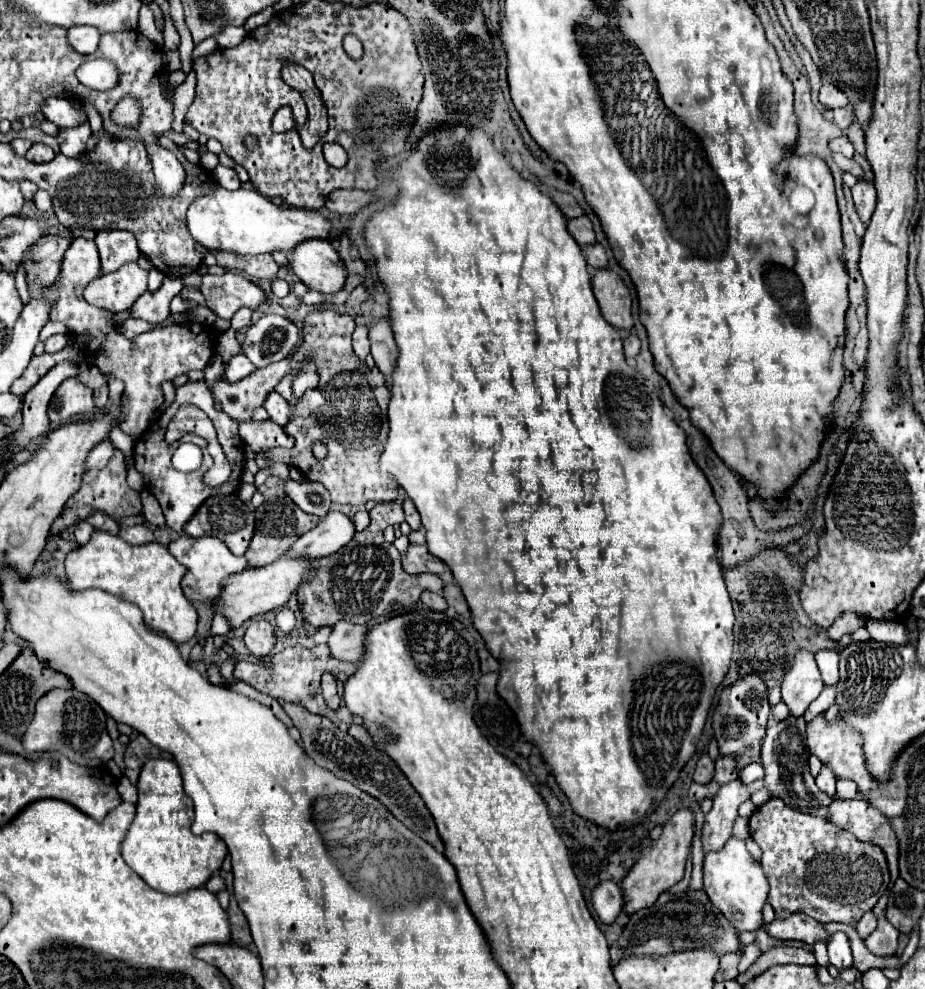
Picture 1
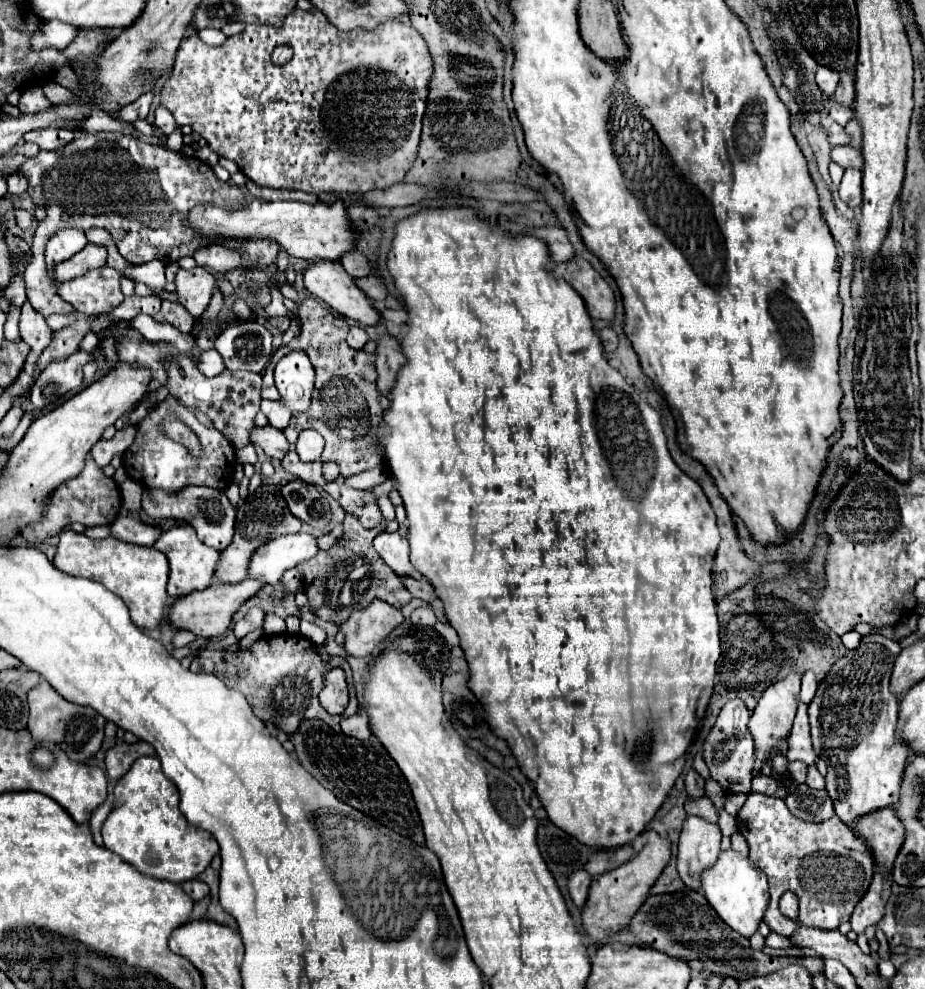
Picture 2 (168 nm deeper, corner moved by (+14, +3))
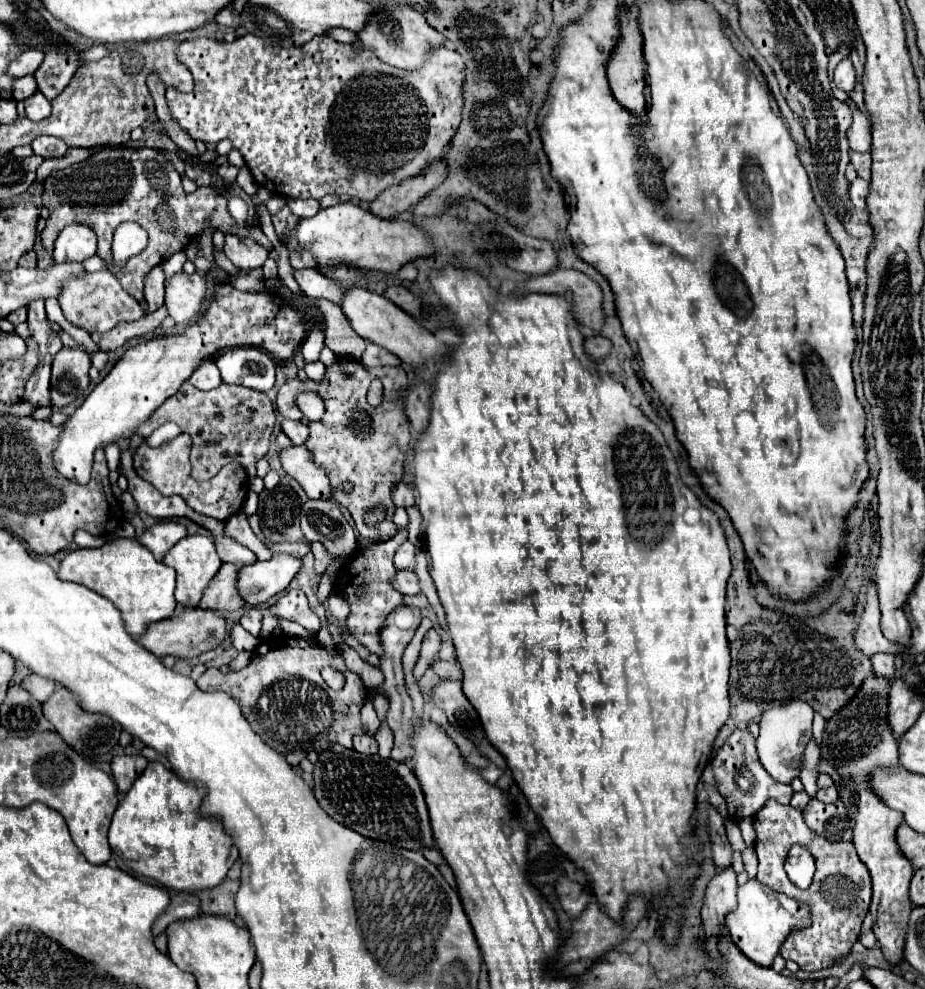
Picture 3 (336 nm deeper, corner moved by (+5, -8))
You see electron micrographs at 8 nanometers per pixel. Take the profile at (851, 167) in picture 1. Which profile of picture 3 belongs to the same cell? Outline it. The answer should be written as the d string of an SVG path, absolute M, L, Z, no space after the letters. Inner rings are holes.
M851 152L851 164L863 180L871 180L871 154L869 152Z

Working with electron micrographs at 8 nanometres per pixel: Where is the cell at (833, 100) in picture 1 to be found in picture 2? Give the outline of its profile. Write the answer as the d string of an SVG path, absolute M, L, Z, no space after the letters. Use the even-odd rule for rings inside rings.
M820 67L816 73L816 81L818 81L818 87L830 97L838 87L838 73L828 67Z

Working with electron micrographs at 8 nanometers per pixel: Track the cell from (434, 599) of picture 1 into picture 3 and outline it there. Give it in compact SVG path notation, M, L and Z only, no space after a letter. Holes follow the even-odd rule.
M431 628L431 630L425 634L425 638L423 638L421 652L419 652L419 660L417 660L415 670L413 670L415 680L419 680L419 678L425 674L425 670L427 670L427 668L431 666L431 662L435 660L439 648L441 648L441 636L439 636L439 632L437 632L435 628Z

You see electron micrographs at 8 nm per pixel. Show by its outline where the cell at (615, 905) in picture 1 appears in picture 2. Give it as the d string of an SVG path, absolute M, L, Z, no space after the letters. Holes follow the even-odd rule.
M574 871L568 877L568 891L570 891L570 899L574 901L576 907L582 907L586 903L588 897L588 889L590 889L590 881L592 877L586 871Z

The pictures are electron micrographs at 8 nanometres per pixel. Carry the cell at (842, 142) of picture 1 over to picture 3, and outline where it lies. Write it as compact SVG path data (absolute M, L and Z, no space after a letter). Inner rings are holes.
M853 110L853 124L847 130L847 140L851 150L859 152L871 150L871 128L867 124L867 118L859 110Z

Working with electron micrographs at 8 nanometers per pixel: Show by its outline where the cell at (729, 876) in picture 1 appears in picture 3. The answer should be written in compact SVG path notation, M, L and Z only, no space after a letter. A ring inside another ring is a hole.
M749 878L745 884L737 886L737 908L725 916L725 928L735 940L735 946L743 950L743 954L759 966L771 966L773 958L779 952L779 946L787 938L793 928L809 924L809 908L803 904L795 904L795 900L785 894L777 894L765 884L759 884L757 878Z

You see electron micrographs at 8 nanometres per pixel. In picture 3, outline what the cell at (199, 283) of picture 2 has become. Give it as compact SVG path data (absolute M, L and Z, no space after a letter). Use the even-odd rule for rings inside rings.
M177 274L165 282L165 306L177 326L195 324L211 298L211 286L201 274Z

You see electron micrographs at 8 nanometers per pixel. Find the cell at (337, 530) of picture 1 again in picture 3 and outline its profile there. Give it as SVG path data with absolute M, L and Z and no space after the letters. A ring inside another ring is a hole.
M273 554L271 560L257 560L255 564L243 566L239 574L241 596L257 606L269 602L273 596L287 590L289 582L303 568L303 560L291 554Z

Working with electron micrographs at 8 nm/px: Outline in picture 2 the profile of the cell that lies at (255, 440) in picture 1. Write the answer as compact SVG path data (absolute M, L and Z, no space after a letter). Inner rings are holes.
M270 425L256 427L252 433L252 443L260 445L268 457L278 459L278 461L282 461L282 457L286 457L288 449L290 449L286 435L280 429L274 429Z

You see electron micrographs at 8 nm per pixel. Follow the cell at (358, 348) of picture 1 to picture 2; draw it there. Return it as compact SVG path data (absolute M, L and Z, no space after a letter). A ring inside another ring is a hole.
M358 325L356 327L350 327L350 333L348 333L348 345L352 349L364 349L364 345L368 343L368 335L364 329L360 329Z

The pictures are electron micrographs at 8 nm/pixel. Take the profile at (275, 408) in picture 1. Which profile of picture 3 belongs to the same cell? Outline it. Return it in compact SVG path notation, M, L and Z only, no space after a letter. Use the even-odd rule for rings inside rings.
M283 420L281 424L281 430L287 434L287 438L293 442L293 444L303 444L309 430L303 422L297 422L297 420Z

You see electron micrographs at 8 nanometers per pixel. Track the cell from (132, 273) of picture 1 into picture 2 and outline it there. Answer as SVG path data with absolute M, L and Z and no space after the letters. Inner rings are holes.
M108 265L60 283L58 295L84 315L110 313L124 301L120 291L120 273Z

